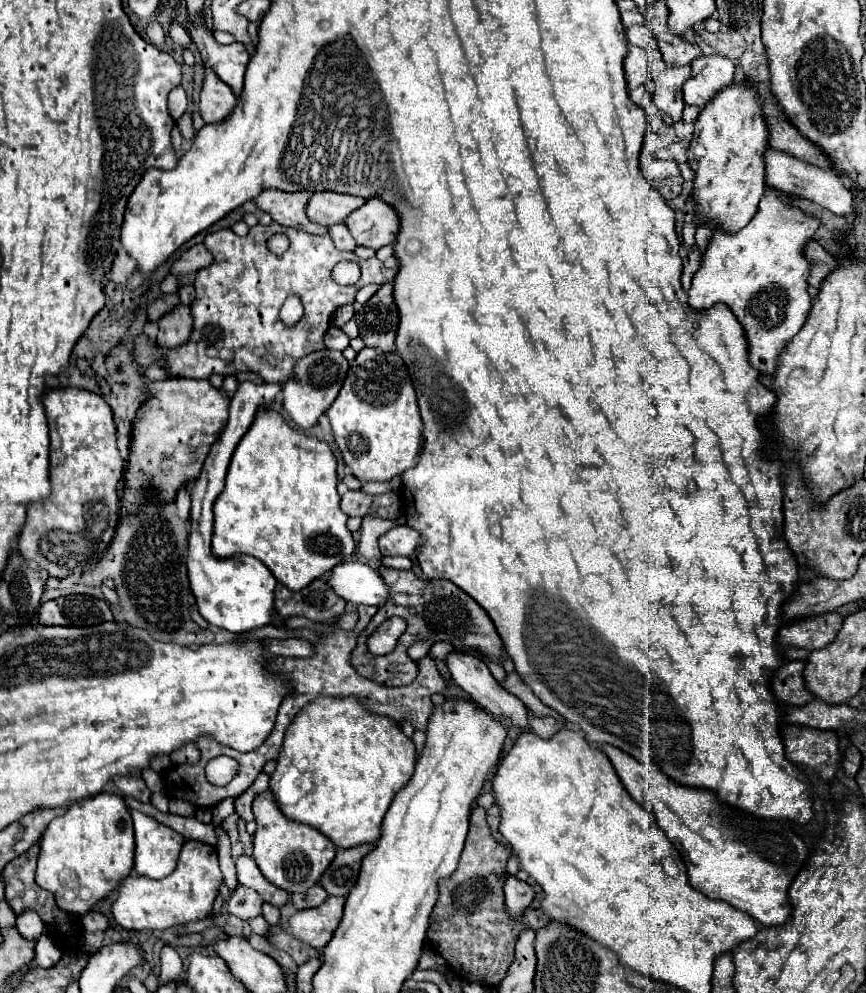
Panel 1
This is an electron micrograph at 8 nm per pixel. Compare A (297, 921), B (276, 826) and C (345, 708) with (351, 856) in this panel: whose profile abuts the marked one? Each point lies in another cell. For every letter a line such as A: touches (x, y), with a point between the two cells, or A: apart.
A: touches (337, 895)
B: touches (328, 866)
C: touches (356, 844)

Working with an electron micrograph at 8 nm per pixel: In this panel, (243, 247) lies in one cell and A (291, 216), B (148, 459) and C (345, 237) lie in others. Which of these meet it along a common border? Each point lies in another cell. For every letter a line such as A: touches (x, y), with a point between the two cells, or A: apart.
A: touches (298, 229)
B: touches (188, 377)
C: touches (334, 244)

